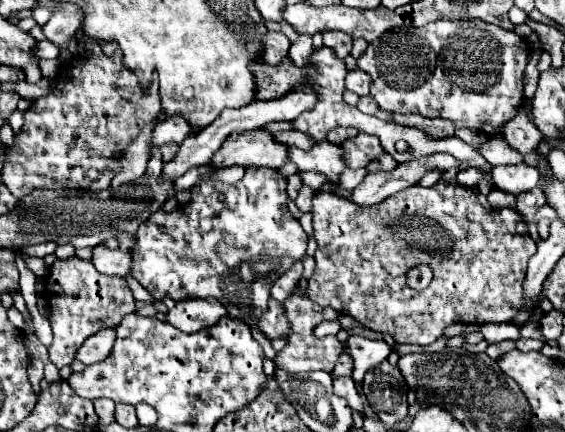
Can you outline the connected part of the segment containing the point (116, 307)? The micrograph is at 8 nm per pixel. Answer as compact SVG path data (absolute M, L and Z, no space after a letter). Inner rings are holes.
M71 256L67 260L57 260L51 266L51 272L45 280L43 298L49 308L49 322L53 328L53 344L49 346L49 360L57 366L69 366L75 358L75 350L89 336L97 334L105 328L117 328L123 316L137 312L135 298L127 286L127 282L119 282L119 278L111 278L99 274L95 266L87 260L79 260Z

